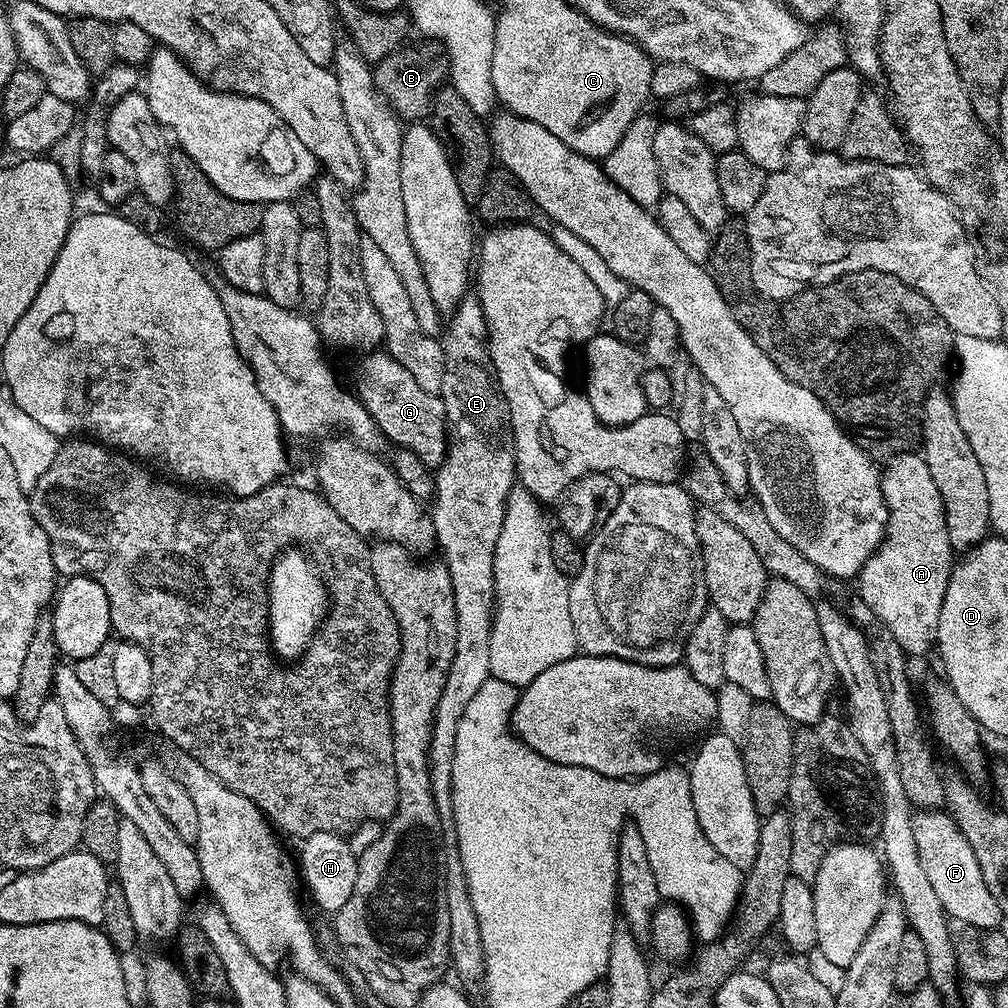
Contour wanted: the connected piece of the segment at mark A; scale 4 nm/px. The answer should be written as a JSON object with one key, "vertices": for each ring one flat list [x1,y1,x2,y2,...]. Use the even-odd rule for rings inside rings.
{"vertices":[[915,451,904,452,887,461,880,474,880,485,888,507,888,533,884,535,880,549,862,566,858,577,858,598,866,602,866,606,870,606,876,616,876,623,892,637,895,647,901,648,909,657,920,656,923,652,931,653,936,643,942,598,946,598,946,586,950,582,954,563,950,534,946,534,942,494,938,494,938,486,930,474,930,466,926,466,923,455]]}

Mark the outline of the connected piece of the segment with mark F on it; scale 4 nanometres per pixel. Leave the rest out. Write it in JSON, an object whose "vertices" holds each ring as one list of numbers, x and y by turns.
{"vertices":[[920,810,912,817,914,826,914,843,918,845,918,858,922,862,922,870,926,870,926,879,934,886,934,894,938,894,938,902,942,902,945,912,953,921,961,920,961,925,969,928,1000,928,1005,919,998,902,994,902,994,894,986,887,986,878,982,878,982,870,978,866,978,858,974,858,974,850,970,850,970,842,958,830,952,817,944,810]]}

